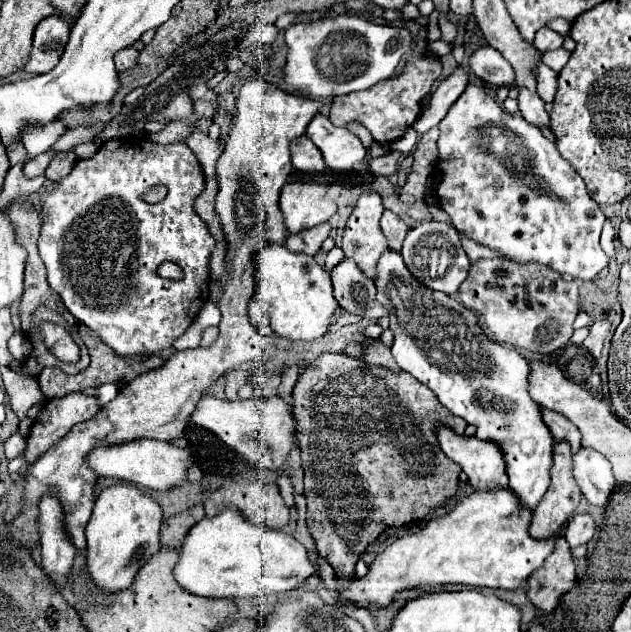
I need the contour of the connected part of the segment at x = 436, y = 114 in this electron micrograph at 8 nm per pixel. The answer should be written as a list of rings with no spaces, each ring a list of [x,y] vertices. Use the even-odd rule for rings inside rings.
[[[456,66],[454,72],[446,80],[442,80],[442,84],[432,94],[428,108],[414,122],[414,130],[418,134],[426,134],[432,126],[436,126],[446,116],[448,108],[460,98],[466,84],[468,84],[468,68]]]

